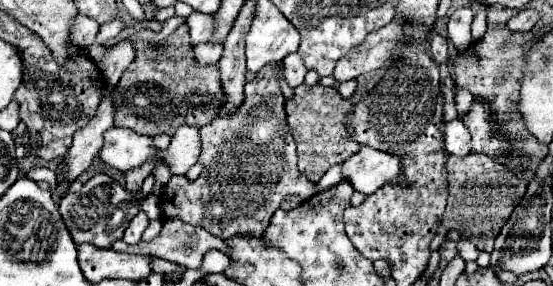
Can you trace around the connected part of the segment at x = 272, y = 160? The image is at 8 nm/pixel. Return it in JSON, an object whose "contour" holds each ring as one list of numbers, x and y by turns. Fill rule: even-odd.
{"contour":[[278,63,280,71,274,71,272,65,264,65,252,81,246,83,246,101,232,117,216,117,212,123,200,129,202,137,202,153,200,163,204,163,204,171,196,181,188,181,186,177,172,177,160,195,162,215,178,217,190,225,200,225,208,233,218,239,230,239,234,235,260,235,266,231,272,213,280,207,286,195,300,195,308,199,316,193,316,185,310,183,296,165,296,145,288,129,284,95,280,91,278,79,282,77,282,63]]}

